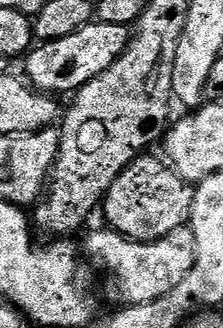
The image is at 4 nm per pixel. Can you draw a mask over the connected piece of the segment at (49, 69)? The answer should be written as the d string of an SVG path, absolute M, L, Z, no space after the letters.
M96 20L66 38L37 43L23 57L23 75L38 92L74 94L79 88L86 86L86 82L98 78L102 70L110 70L110 66L114 66L116 59L124 53L132 40L132 33L133 29L129 26L113 26L111 22Z

